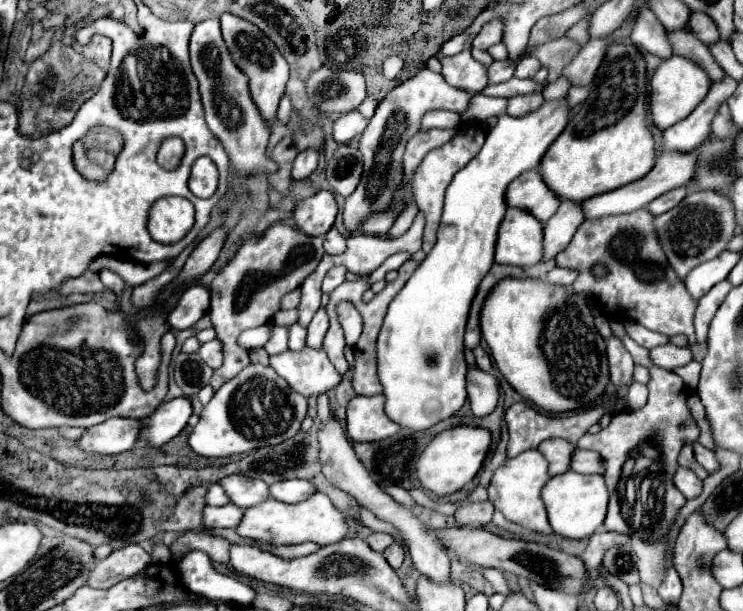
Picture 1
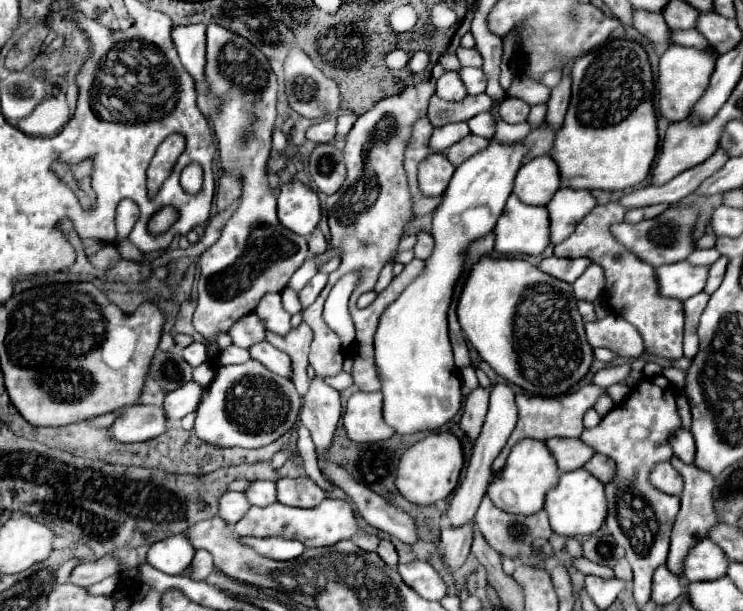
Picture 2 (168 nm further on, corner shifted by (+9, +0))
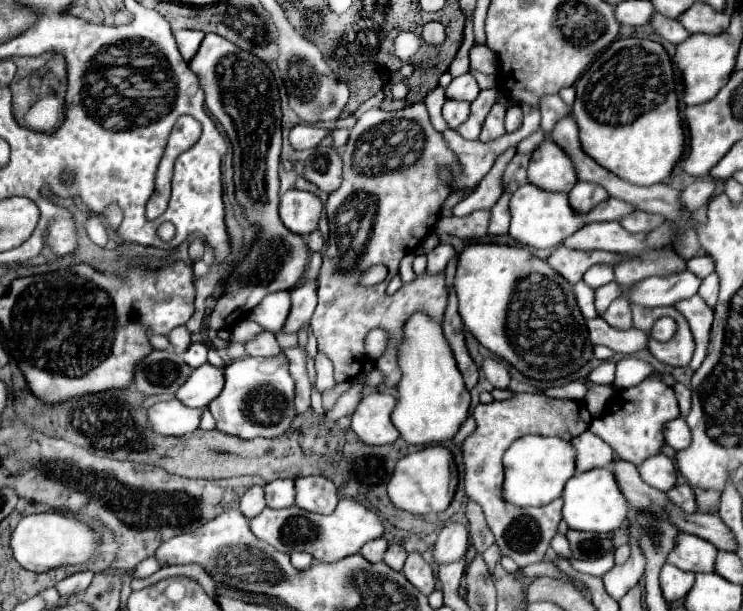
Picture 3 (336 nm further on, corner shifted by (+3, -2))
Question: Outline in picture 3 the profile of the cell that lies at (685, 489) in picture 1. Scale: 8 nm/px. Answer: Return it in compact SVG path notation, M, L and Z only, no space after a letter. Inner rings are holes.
M663 453L647 457L641 465L637 465L637 471L641 473L641 479L645 483L649 483L651 487L659 489L659 491L669 491L675 485L677 479L677 471L675 465L669 457L665 457Z

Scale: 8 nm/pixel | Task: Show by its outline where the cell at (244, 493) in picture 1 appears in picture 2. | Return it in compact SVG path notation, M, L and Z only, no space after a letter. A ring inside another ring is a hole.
M251 481L249 487L245 489L245 495L251 505L259 505L259 507L277 501L277 491L273 481Z

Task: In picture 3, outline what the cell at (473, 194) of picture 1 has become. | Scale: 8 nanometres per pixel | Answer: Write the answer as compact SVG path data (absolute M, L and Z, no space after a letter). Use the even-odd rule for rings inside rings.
M425 313L413 315L405 325L405 343L399 349L399 367L403 377L399 381L399 399L393 409L393 425L401 437L411 445L443 443L457 435L457 429L469 417L469 391L453 361L453 353L441 331Z

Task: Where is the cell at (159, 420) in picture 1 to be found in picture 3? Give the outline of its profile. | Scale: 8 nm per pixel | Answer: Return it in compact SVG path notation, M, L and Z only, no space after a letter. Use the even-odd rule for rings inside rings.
M205 363L193 369L185 385L177 391L177 399L181 399L187 407L207 407L221 393L223 385L223 369Z

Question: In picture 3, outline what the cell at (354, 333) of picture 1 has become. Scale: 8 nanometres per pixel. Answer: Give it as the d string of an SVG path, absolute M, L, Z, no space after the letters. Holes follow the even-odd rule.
M375 265L375 267L367 269L367 271L363 271L363 275L361 275L361 283L363 283L363 285L375 285L375 283L383 281L385 277L387 277L387 267L383 267L383 265Z

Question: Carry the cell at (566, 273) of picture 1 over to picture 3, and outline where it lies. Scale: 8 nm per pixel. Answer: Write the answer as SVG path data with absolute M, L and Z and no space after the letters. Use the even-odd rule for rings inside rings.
M559 245L547 259L547 263L561 273L569 283L581 281L585 271L591 265L611 265L615 267L621 261L617 253L601 253L601 251L575 251L565 245Z

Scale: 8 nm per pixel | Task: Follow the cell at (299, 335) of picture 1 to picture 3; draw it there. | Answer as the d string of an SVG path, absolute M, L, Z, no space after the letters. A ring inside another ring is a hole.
M275 291L271 295L267 295L251 313L249 319L259 323L263 329L267 331L281 331L281 327L285 325L285 319L289 315L291 309L291 299L289 299L289 291Z

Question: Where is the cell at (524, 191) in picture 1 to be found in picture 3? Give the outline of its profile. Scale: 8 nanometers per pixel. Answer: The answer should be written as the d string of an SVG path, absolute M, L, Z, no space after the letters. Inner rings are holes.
M549 137L531 153L527 177L545 191L569 191L577 183L577 171L571 157Z

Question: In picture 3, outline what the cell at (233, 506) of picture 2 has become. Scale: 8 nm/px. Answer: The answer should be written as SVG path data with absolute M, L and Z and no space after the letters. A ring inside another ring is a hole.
M253 485L241 499L239 509L247 519L253 519L255 515L259 515L263 509L267 507L265 503L265 491L261 485Z

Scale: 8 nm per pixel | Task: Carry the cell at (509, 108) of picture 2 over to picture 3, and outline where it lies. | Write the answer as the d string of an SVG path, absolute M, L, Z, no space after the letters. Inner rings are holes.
M511 105L507 109L507 117L505 117L505 129L507 129L507 133L517 131L521 127L521 123L523 123L523 111L521 111L521 107L519 105Z

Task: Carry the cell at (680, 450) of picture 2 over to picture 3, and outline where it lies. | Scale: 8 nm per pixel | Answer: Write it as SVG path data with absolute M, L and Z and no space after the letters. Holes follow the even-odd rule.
M677 417L669 423L665 423L663 433L665 433L665 443L669 443L675 451L685 449L691 441L691 433L689 433L689 427L687 427L683 417Z

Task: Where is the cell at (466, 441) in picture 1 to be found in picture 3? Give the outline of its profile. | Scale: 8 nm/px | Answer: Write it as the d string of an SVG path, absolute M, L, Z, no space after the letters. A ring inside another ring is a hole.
M425 447L419 449L401 461L397 461L393 477L389 479L387 493L393 505L399 509L413 513L413 515L427 515L427 513L441 513L449 507L449 483L453 473L453 457L445 447Z

